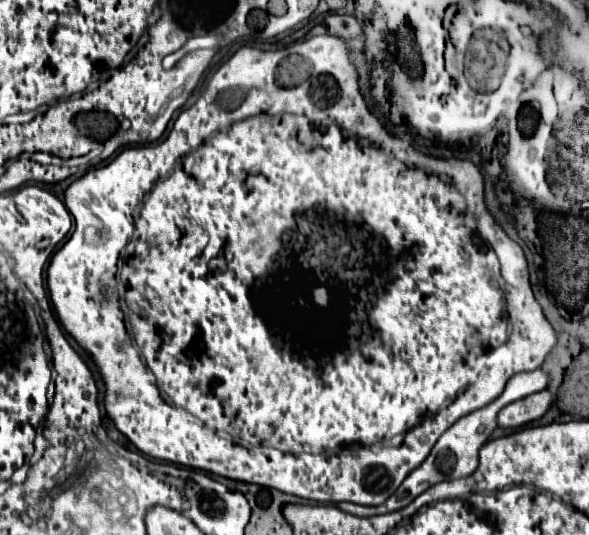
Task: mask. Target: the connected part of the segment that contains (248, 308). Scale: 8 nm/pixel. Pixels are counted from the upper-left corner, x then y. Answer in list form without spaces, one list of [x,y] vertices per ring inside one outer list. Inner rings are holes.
[[[321,23],[311,29],[303,39],[291,43],[291,45],[277,47],[275,51],[263,52],[263,50],[257,50],[257,48],[241,48],[241,50],[237,50],[237,52],[235,52],[225,64],[221,64],[221,68],[213,74],[213,78],[209,80],[205,92],[199,96],[199,100],[197,100],[191,108],[187,108],[187,110],[183,110],[183,112],[179,114],[179,118],[175,120],[173,130],[169,132],[169,136],[167,136],[163,142],[153,144],[153,146],[127,148],[127,150],[123,150],[113,162],[109,162],[107,166],[89,170],[85,176],[81,176],[79,180],[75,180],[75,182],[67,188],[67,192],[65,192],[65,206],[67,206],[67,210],[71,212],[71,216],[75,218],[75,232],[73,232],[71,238],[65,242],[65,246],[63,246],[61,250],[57,250],[55,256],[51,258],[51,264],[49,264],[49,270],[47,270],[47,286],[49,286],[51,300],[53,300],[53,304],[55,304],[55,310],[57,310],[57,314],[59,314],[59,320],[63,322],[65,330],[93,356],[95,364],[99,366],[101,374],[105,376],[105,386],[107,386],[105,408],[107,408],[107,414],[109,414],[111,420],[115,422],[117,430],[123,432],[143,454],[147,454],[147,456],[151,456],[151,458],[157,458],[157,460],[181,464],[181,466],[189,466],[189,468],[195,468],[195,470],[213,472],[213,474],[219,474],[219,476],[223,476],[223,478],[231,478],[231,480],[241,480],[241,482],[251,482],[251,484],[275,488],[275,490],[279,490],[279,492],[293,494],[293,496],[307,498],[307,500],[315,500],[315,502],[323,502],[323,504],[353,502],[353,504],[363,504],[363,506],[379,506],[379,504],[383,504],[383,502],[401,486],[401,482],[405,480],[405,476],[407,476],[411,470],[415,470],[415,468],[429,456],[429,452],[431,452],[431,448],[435,446],[437,438],[439,438],[449,426],[453,426],[461,416],[467,416],[467,414],[471,414],[471,412],[475,412],[475,410],[479,410],[479,408],[489,406],[493,400],[497,400],[499,394],[503,392],[507,380],[509,380],[513,374],[517,374],[517,372],[529,372],[529,370],[535,370],[535,368],[539,368],[539,366],[543,364],[543,358],[551,352],[551,348],[555,346],[557,338],[555,338],[555,334],[553,334],[551,324],[547,322],[547,318],[543,316],[539,304],[537,304],[535,298],[533,298],[533,292],[531,292],[531,286],[529,286],[529,278],[527,278],[527,260],[525,260],[523,250],[521,250],[521,248],[495,224],[495,220],[487,214],[487,208],[485,208],[485,204],[483,204],[484,179],[479,168],[468,160],[457,158],[451,158],[449,160],[440,159],[440,172],[453,172],[454,182],[457,182],[457,188],[461,188],[461,194],[465,196],[465,198],[463,198],[463,196],[459,194],[459,190],[457,190],[451,182],[445,182],[445,184],[443,184],[443,180],[439,180],[439,178],[427,176],[425,172],[421,172],[421,170],[417,170],[417,168],[409,168],[409,166],[413,164],[413,166],[421,166],[421,168],[431,168],[430,172],[439,172],[439,166],[433,158],[423,156],[423,154],[419,154],[413,146],[407,146],[407,144],[399,142],[401,137],[402,136],[396,137],[392,135],[386,129],[382,120],[376,118],[370,110],[367,110],[365,100],[363,100],[363,96],[359,94],[357,72],[355,72],[355,68],[353,68],[353,64],[351,64],[351,58],[349,58],[349,54],[347,54],[347,44],[345,44],[341,38],[337,38],[337,36],[325,34],[323,23]],[[295,108],[311,108],[311,110],[301,112],[301,114],[307,114],[309,118],[307,118],[307,116],[301,116],[301,114],[287,114],[287,112],[297,112]],[[361,138],[369,140],[373,146],[371,146],[371,144],[363,144]],[[149,182],[155,182],[155,186],[153,186],[153,190],[151,190],[151,196],[149,196],[149,200],[145,200],[143,210],[141,210],[141,203],[133,214],[133,218],[135,218],[141,211],[139,222],[135,220],[135,234],[125,234],[125,232],[123,232],[123,202],[121,202],[121,200],[129,200],[131,196],[137,196],[139,184],[149,184]],[[465,200],[467,200],[469,212],[475,214],[477,226],[475,226],[473,216],[469,216],[469,212],[467,212],[467,208],[465,208]],[[89,226],[97,228],[99,232],[113,232],[113,236],[111,236],[111,240],[107,242],[107,248],[105,248],[105,250],[99,250],[99,242],[97,242],[97,244],[85,242],[85,228],[89,228]],[[477,230],[479,230],[479,234],[481,234],[487,242],[493,242],[493,244],[495,244],[495,242],[505,242],[505,264],[507,264],[507,266],[501,270],[501,274],[497,264],[497,256],[493,258],[493,250],[489,248],[489,244],[485,244],[485,240],[481,240],[481,236],[477,236]],[[119,274],[121,274],[121,280],[127,284],[125,300],[129,298],[129,314],[131,314],[131,324],[133,324],[133,338],[135,338],[135,342],[137,342],[141,354],[145,356],[145,365],[141,361],[136,346],[132,345],[132,341],[128,337],[124,315],[120,310],[118,299],[114,292],[114,288],[119,280]],[[501,276],[505,278],[505,306],[507,306],[507,310],[513,310],[513,314],[509,314],[509,316],[511,316],[511,326],[513,326],[513,330],[511,330],[507,342],[505,342],[505,336],[507,336],[507,322],[506,318],[502,317],[505,306],[503,306],[503,280],[501,280]],[[117,341],[123,344],[120,349],[117,349]],[[397,434],[403,434],[403,442],[401,442],[399,446],[393,446],[393,444],[391,444],[391,438],[397,436]]]

